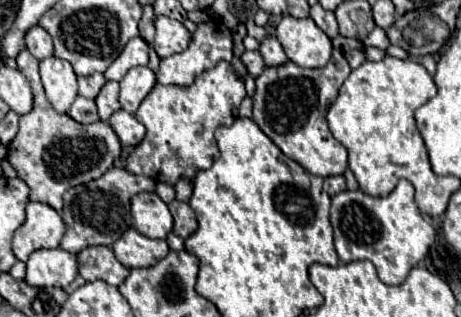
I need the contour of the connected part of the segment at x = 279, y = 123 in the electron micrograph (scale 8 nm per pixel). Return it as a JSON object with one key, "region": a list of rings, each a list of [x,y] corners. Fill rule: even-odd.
{"region":[[[333,50],[331,60],[323,68],[301,68],[293,62],[271,68],[267,66],[261,76],[257,76],[257,92],[253,96],[253,120],[257,126],[281,148],[281,152],[293,158],[297,164],[305,166],[309,174],[321,178],[337,176],[347,170],[347,150],[337,142],[327,126],[325,114],[331,102],[337,98],[341,84],[349,76],[351,68],[341,54]]]}

